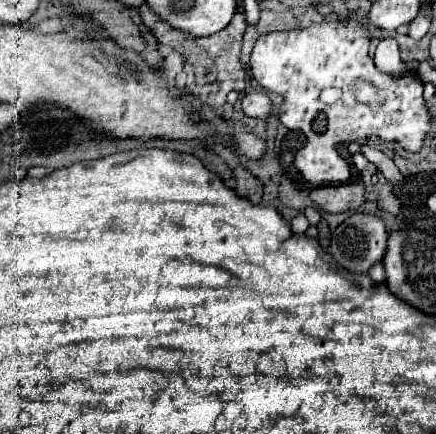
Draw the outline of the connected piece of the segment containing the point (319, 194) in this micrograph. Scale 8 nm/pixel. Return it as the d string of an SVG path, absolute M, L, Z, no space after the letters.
M362 182L340 184L340 186L318 186L310 192L310 198L326 212L346 212L364 204Z

